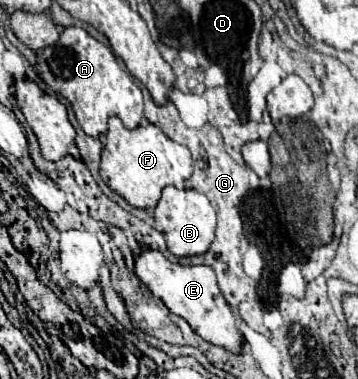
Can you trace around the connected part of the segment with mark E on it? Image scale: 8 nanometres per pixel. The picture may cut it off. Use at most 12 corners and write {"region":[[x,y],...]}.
{"region":[[142,247],[136,275],[204,341],[244,337],[210,267]]}

